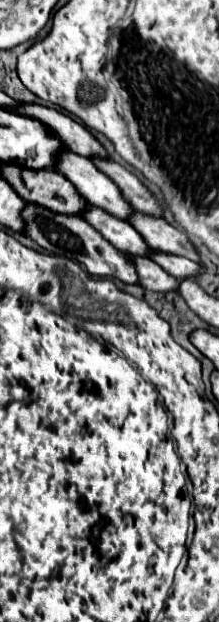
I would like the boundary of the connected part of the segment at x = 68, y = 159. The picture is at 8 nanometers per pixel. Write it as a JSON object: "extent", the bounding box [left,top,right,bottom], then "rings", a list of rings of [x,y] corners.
{"extent":[57,151,135,221],"rings":[[[63,151],[57,171],[65,175],[93,207],[99,207],[123,221],[129,221],[135,213],[121,195],[119,187],[103,171],[99,171],[91,159],[75,155],[73,151]]]}

